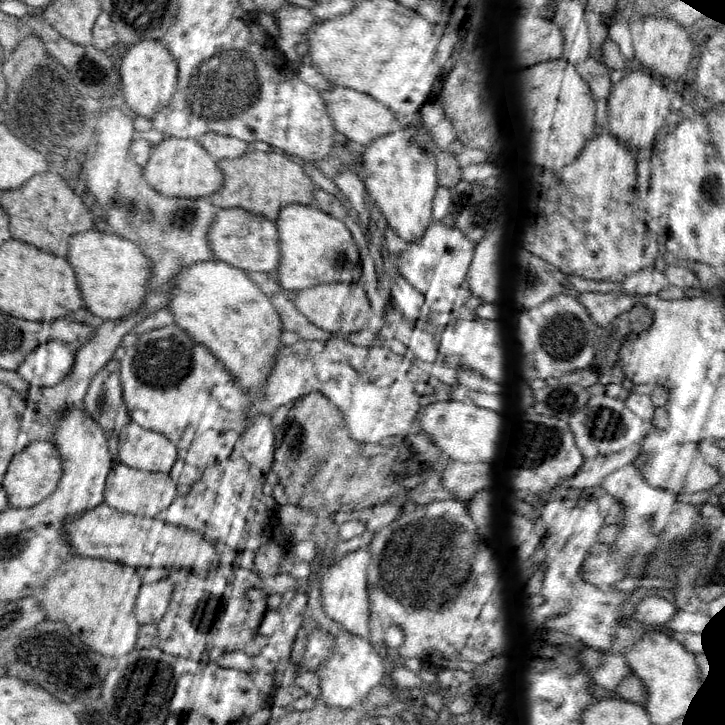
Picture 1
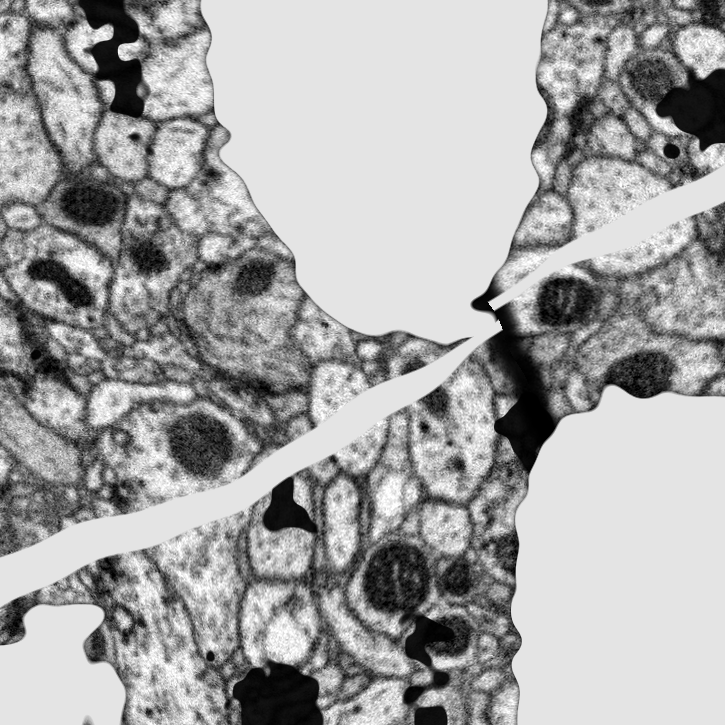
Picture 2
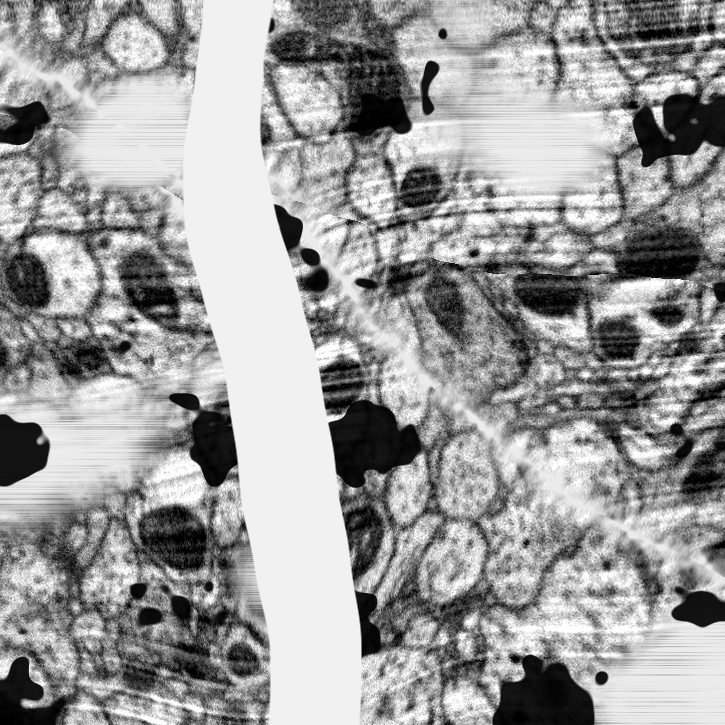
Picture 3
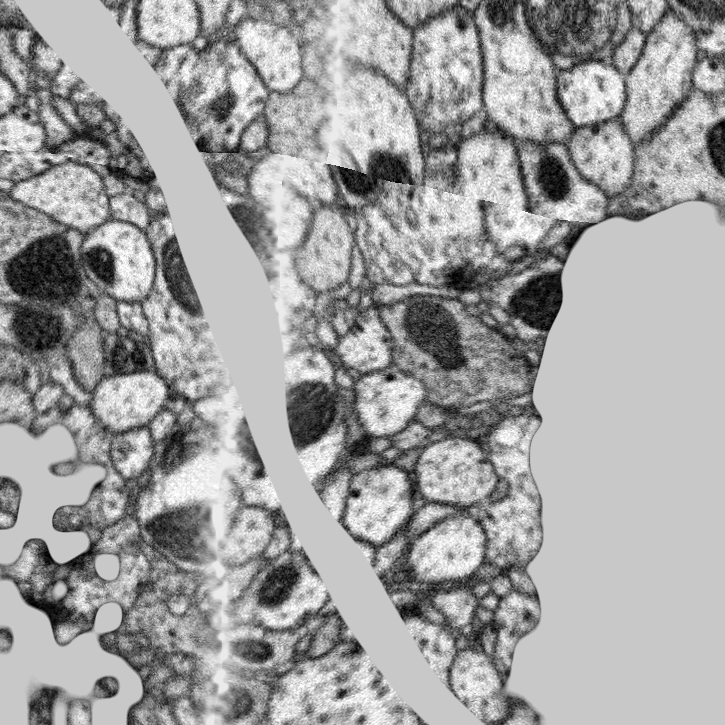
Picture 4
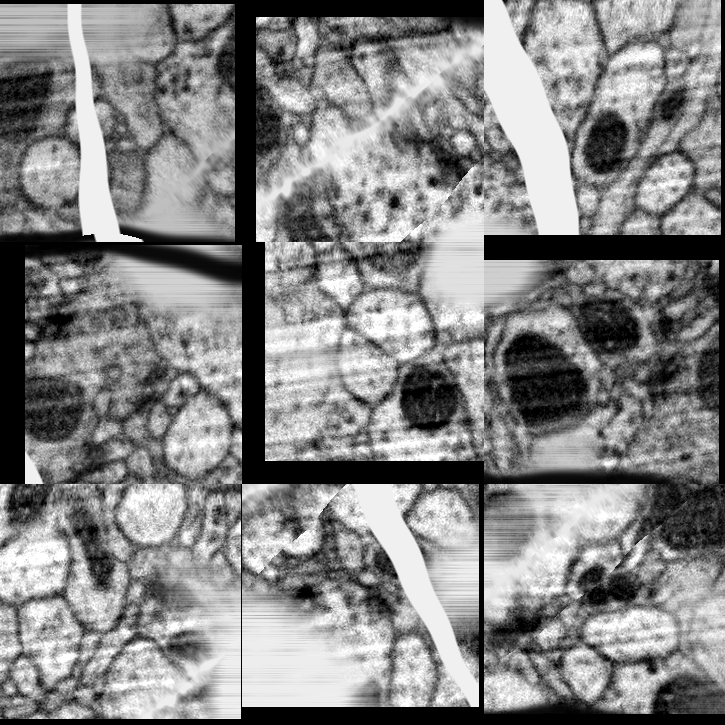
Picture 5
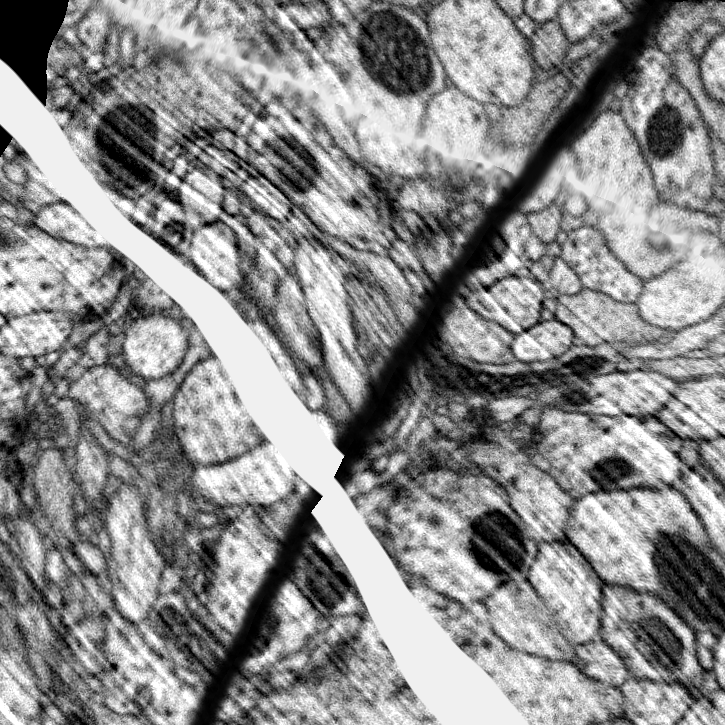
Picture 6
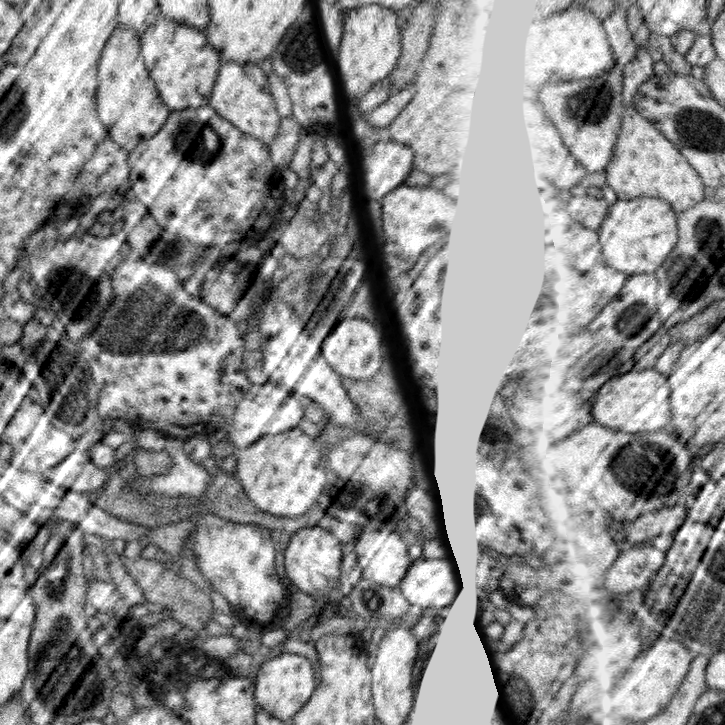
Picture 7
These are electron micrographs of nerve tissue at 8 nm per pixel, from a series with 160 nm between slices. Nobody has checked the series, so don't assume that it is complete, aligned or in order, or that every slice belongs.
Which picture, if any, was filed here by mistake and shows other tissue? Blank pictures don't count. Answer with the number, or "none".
none

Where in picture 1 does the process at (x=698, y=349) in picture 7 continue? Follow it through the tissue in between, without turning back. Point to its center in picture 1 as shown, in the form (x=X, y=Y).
(x=540, y=113)

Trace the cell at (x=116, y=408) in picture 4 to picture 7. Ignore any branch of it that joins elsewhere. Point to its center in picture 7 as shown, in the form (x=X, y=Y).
(x=636, y=400)

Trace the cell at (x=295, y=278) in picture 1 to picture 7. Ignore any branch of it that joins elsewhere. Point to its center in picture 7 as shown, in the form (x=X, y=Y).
(x=414, y=218)

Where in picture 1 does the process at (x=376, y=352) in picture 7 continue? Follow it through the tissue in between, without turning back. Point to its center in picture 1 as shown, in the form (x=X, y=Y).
(x=470, y=431)

